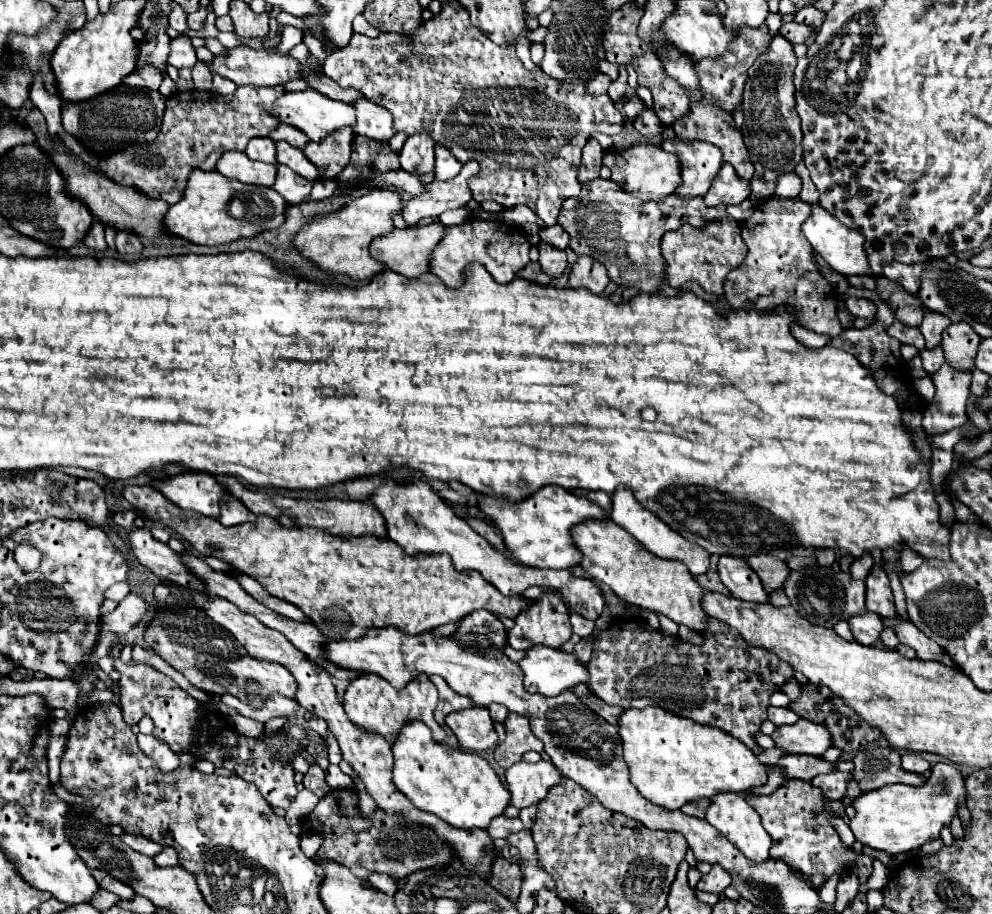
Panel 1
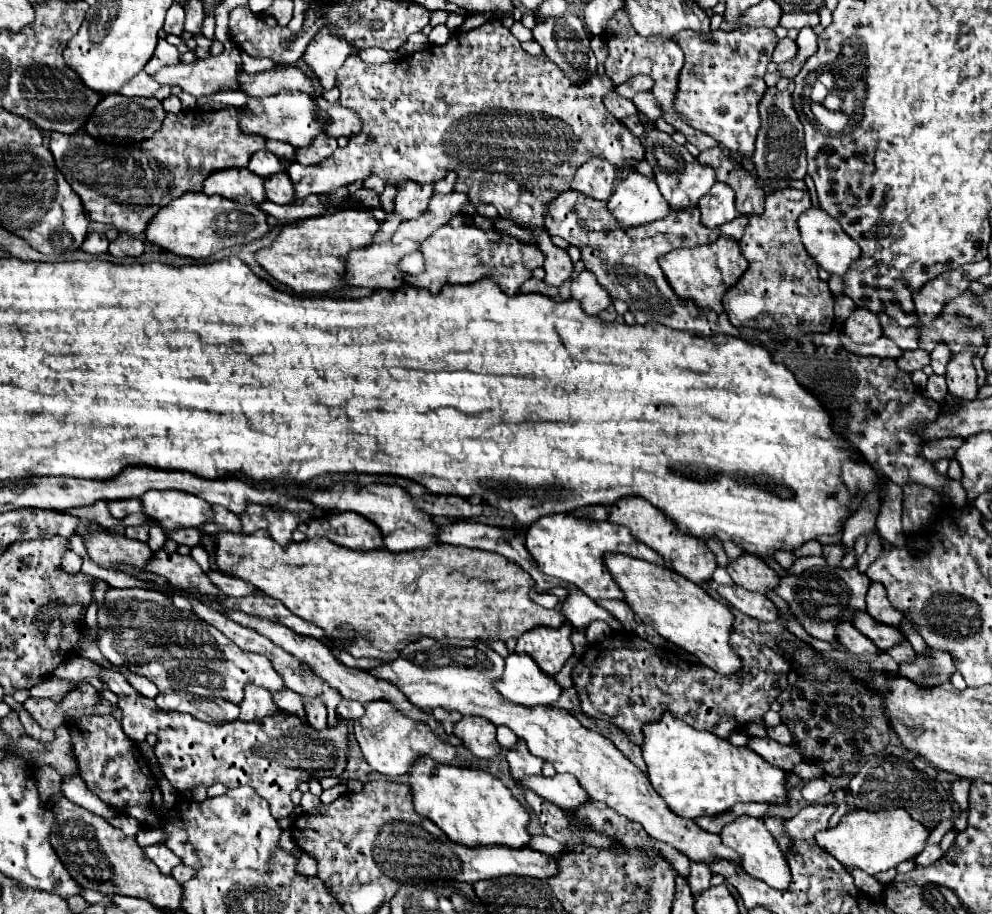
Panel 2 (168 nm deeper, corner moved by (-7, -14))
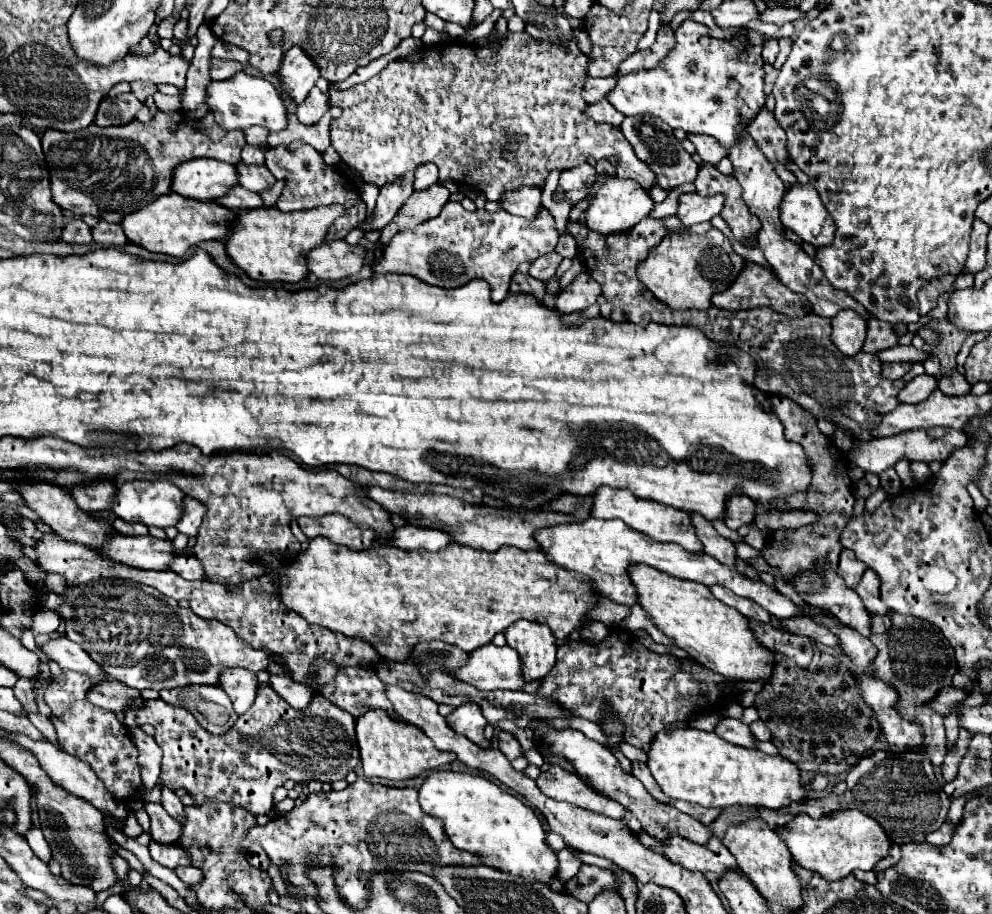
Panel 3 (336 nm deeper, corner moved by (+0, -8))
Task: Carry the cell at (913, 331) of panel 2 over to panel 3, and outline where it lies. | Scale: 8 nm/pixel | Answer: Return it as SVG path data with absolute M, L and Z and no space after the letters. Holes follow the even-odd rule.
M874 318L874 320L868 322L868 334L866 334L862 352L876 354L876 352L894 348L896 342L898 342L898 336L892 332L892 326Z

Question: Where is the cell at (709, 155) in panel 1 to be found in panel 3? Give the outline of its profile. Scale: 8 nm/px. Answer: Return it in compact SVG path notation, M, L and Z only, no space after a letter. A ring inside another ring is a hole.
M626 116L624 122L620 124L620 130L624 132L626 140L632 144L636 156L640 160L644 160L648 164L648 168L656 174L658 184L664 190L678 188L684 182L694 182L694 178L698 174L698 164L692 160L692 156L688 152L682 150L682 146L674 140L672 130L664 122L660 122L656 118L644 120L640 116Z

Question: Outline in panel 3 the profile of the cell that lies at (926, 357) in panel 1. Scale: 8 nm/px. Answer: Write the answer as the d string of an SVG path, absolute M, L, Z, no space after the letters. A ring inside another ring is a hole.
M922 374L922 376L916 376L912 382L908 382L900 392L898 392L898 402L902 404L918 404L918 402L924 402L932 390L938 386L938 380L928 376L928 374Z

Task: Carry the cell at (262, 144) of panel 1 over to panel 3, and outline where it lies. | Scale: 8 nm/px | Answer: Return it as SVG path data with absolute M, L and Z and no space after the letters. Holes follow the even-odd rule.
M246 144L242 150L242 162L244 164L264 164L264 150L260 146Z

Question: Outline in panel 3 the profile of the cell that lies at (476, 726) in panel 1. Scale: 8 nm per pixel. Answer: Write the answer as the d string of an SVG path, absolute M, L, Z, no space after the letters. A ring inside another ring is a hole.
M466 702L458 708L454 708L448 716L446 716L446 722L448 726L460 734L460 736L466 736L468 740L472 740L474 744L482 746L482 748L488 748L490 742L484 738L484 728L486 728L486 718L482 716L482 710L478 704L474 702Z

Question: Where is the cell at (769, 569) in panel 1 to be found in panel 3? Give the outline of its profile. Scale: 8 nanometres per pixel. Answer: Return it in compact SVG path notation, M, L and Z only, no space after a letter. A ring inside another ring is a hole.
M690 514L692 518L692 524L696 528L696 534L704 546L704 554L708 552L708 556L716 558L720 564L728 566L728 568L734 568L734 560L736 560L736 552L734 552L734 544L732 540L728 538L722 538L714 526L704 520L704 516L698 516L698 514Z

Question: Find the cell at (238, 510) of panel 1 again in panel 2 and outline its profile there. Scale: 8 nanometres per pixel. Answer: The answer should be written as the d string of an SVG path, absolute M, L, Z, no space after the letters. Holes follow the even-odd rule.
M213 506L215 510L215 522L207 522L201 526L203 534L215 534L215 530L231 530L231 532L239 532L241 530L241 518L235 516L233 512L229 512L223 506Z

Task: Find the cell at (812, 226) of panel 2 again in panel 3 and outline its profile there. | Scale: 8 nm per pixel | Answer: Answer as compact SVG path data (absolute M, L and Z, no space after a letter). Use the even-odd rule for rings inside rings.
M792 184L782 198L780 218L784 228L798 234L814 248L832 244L836 224L826 212L812 184Z

